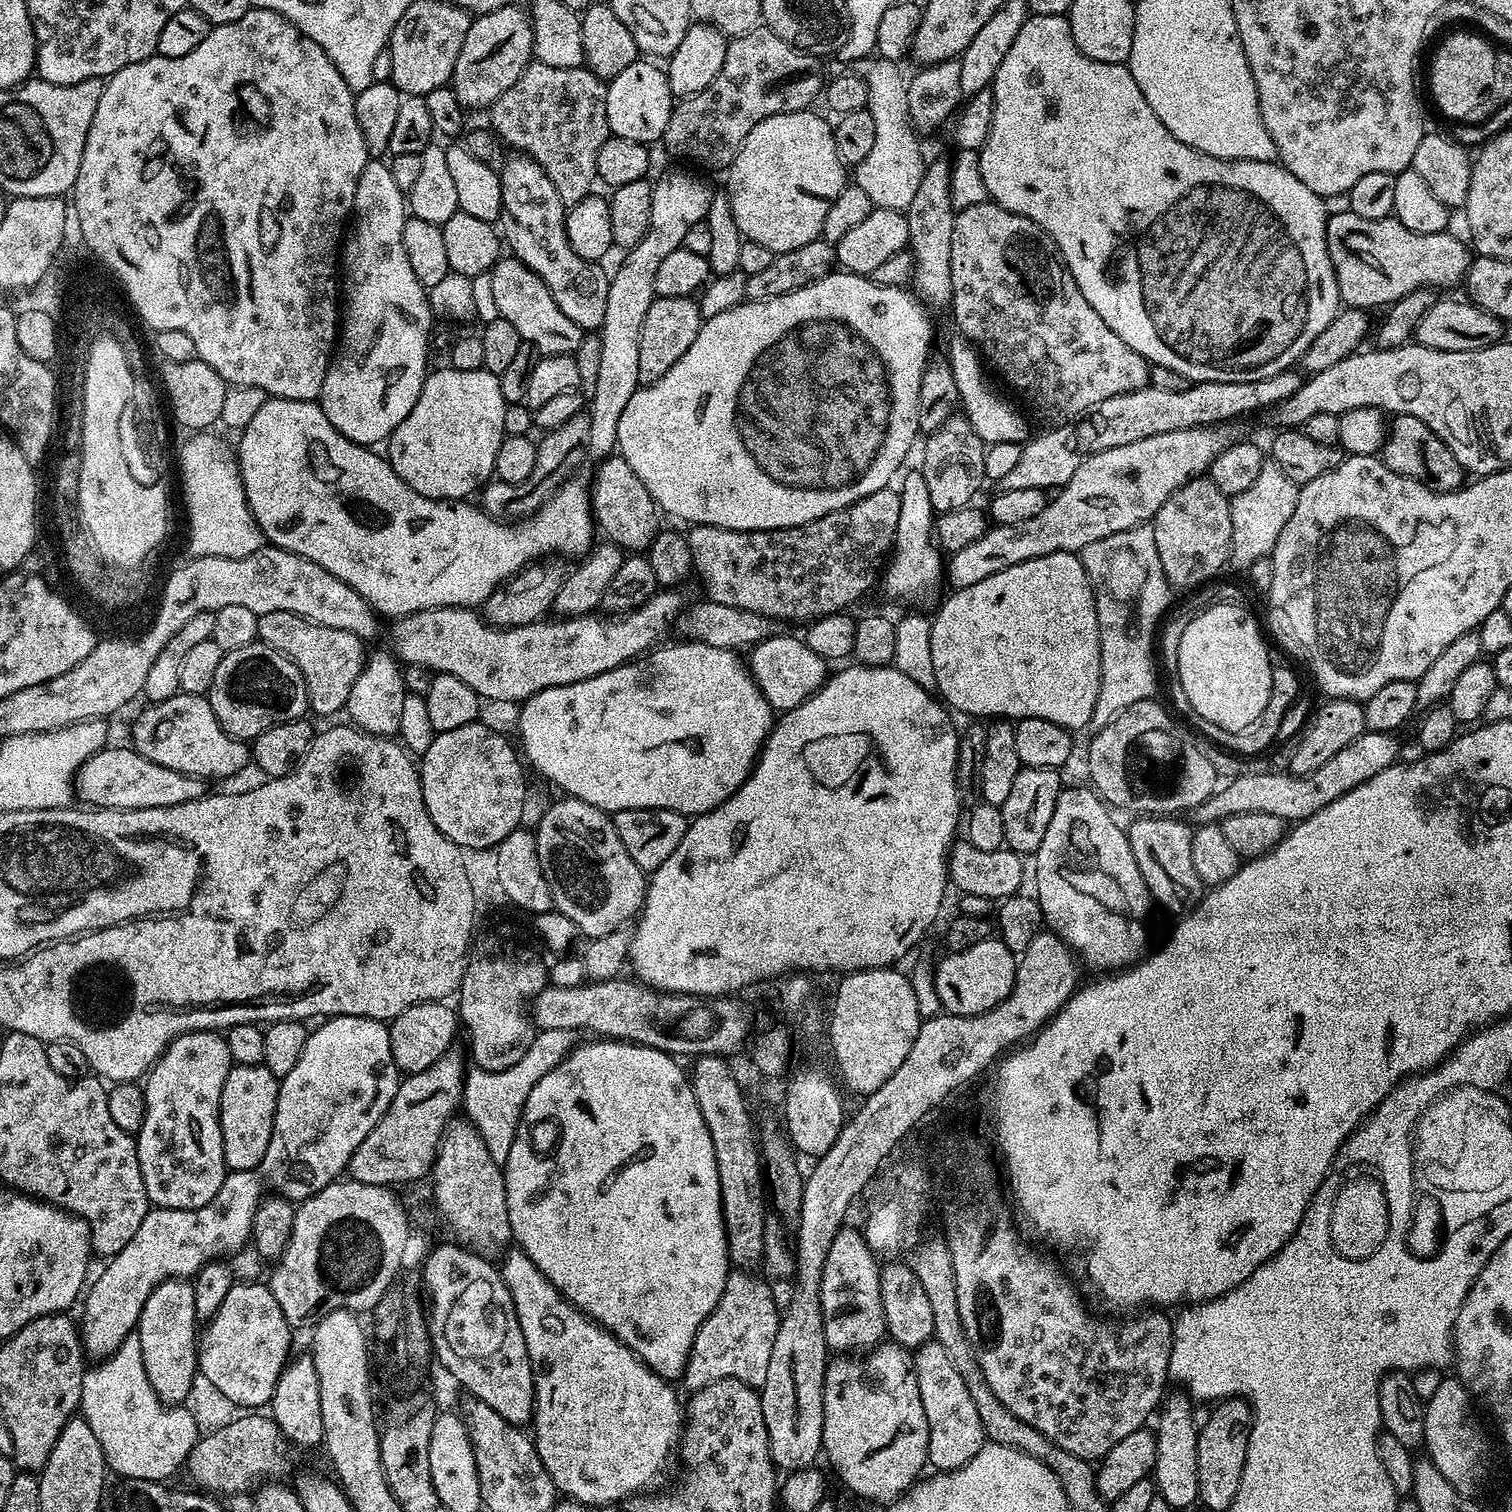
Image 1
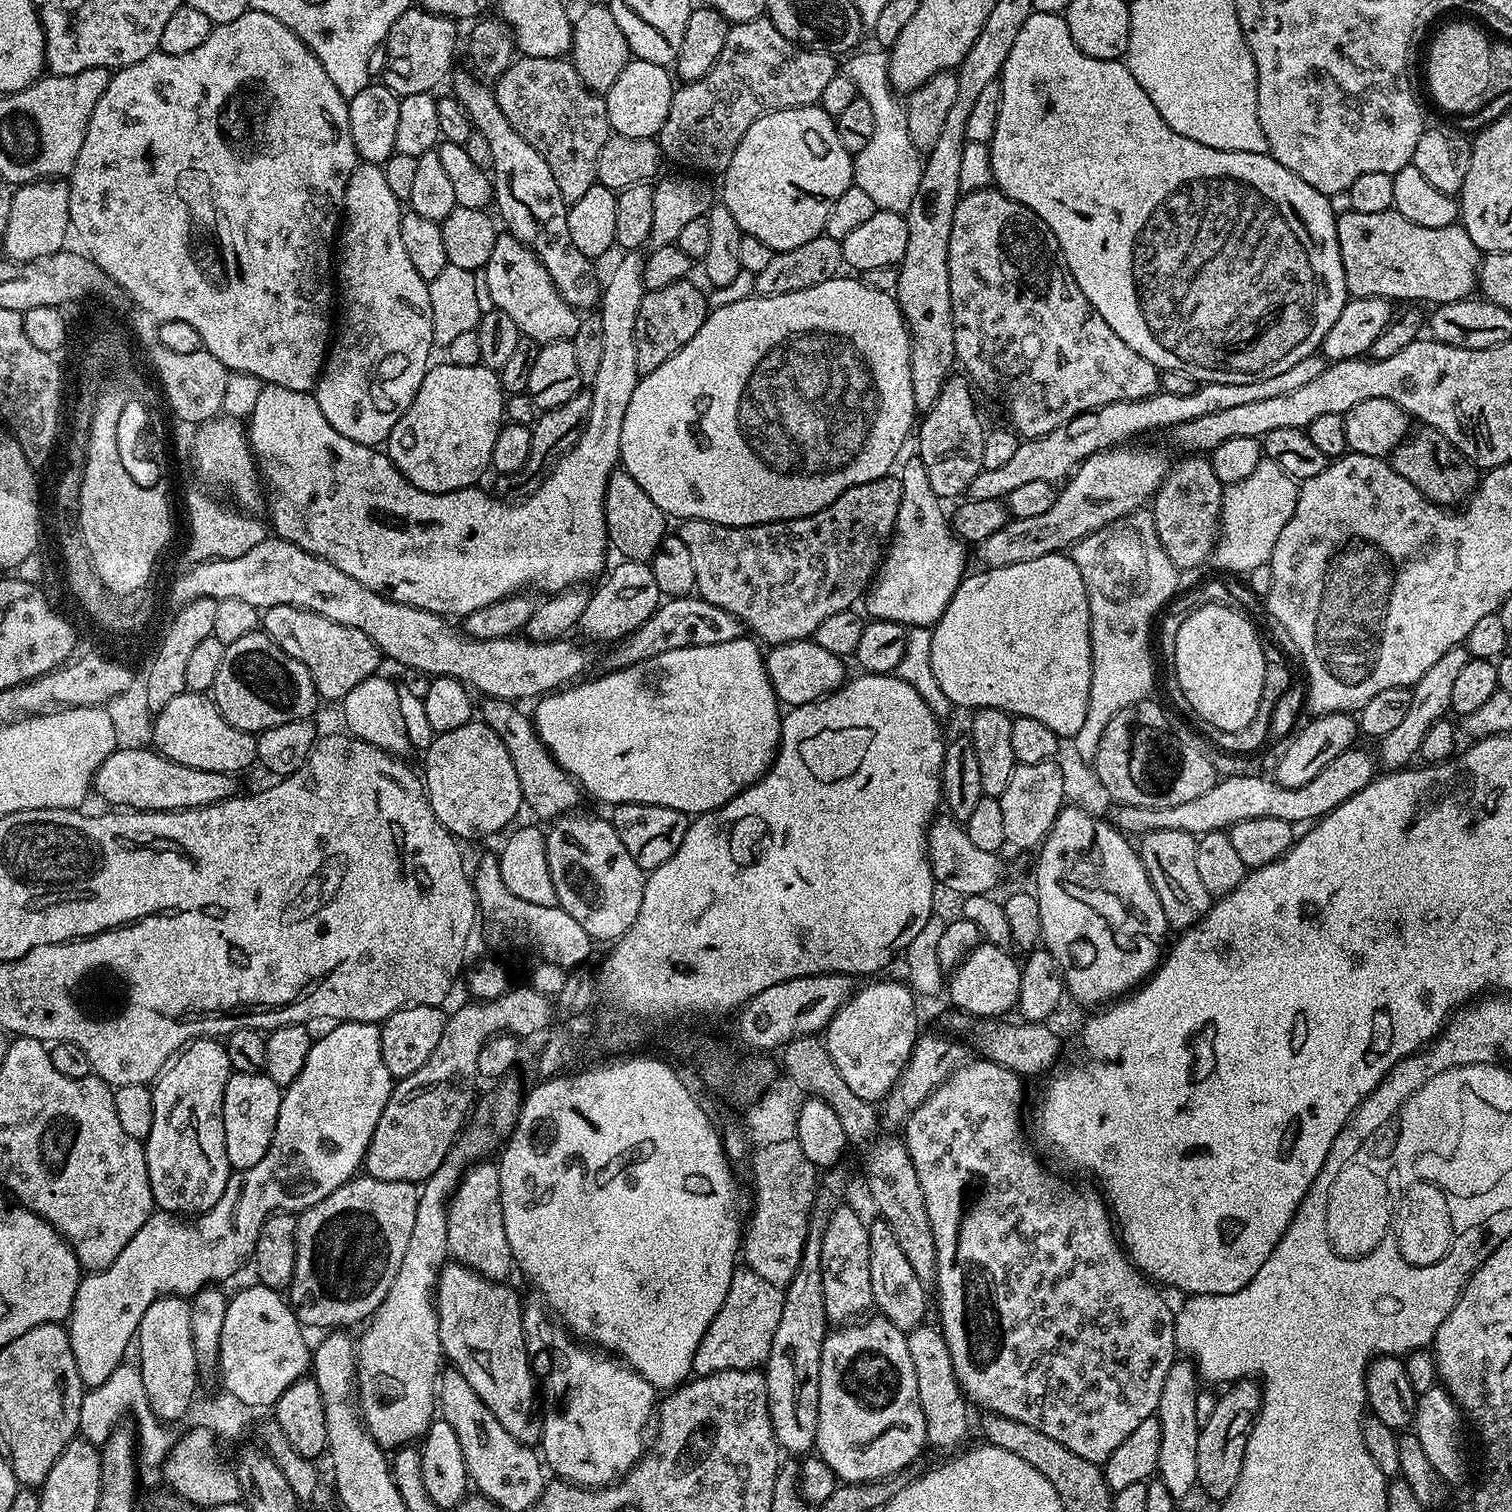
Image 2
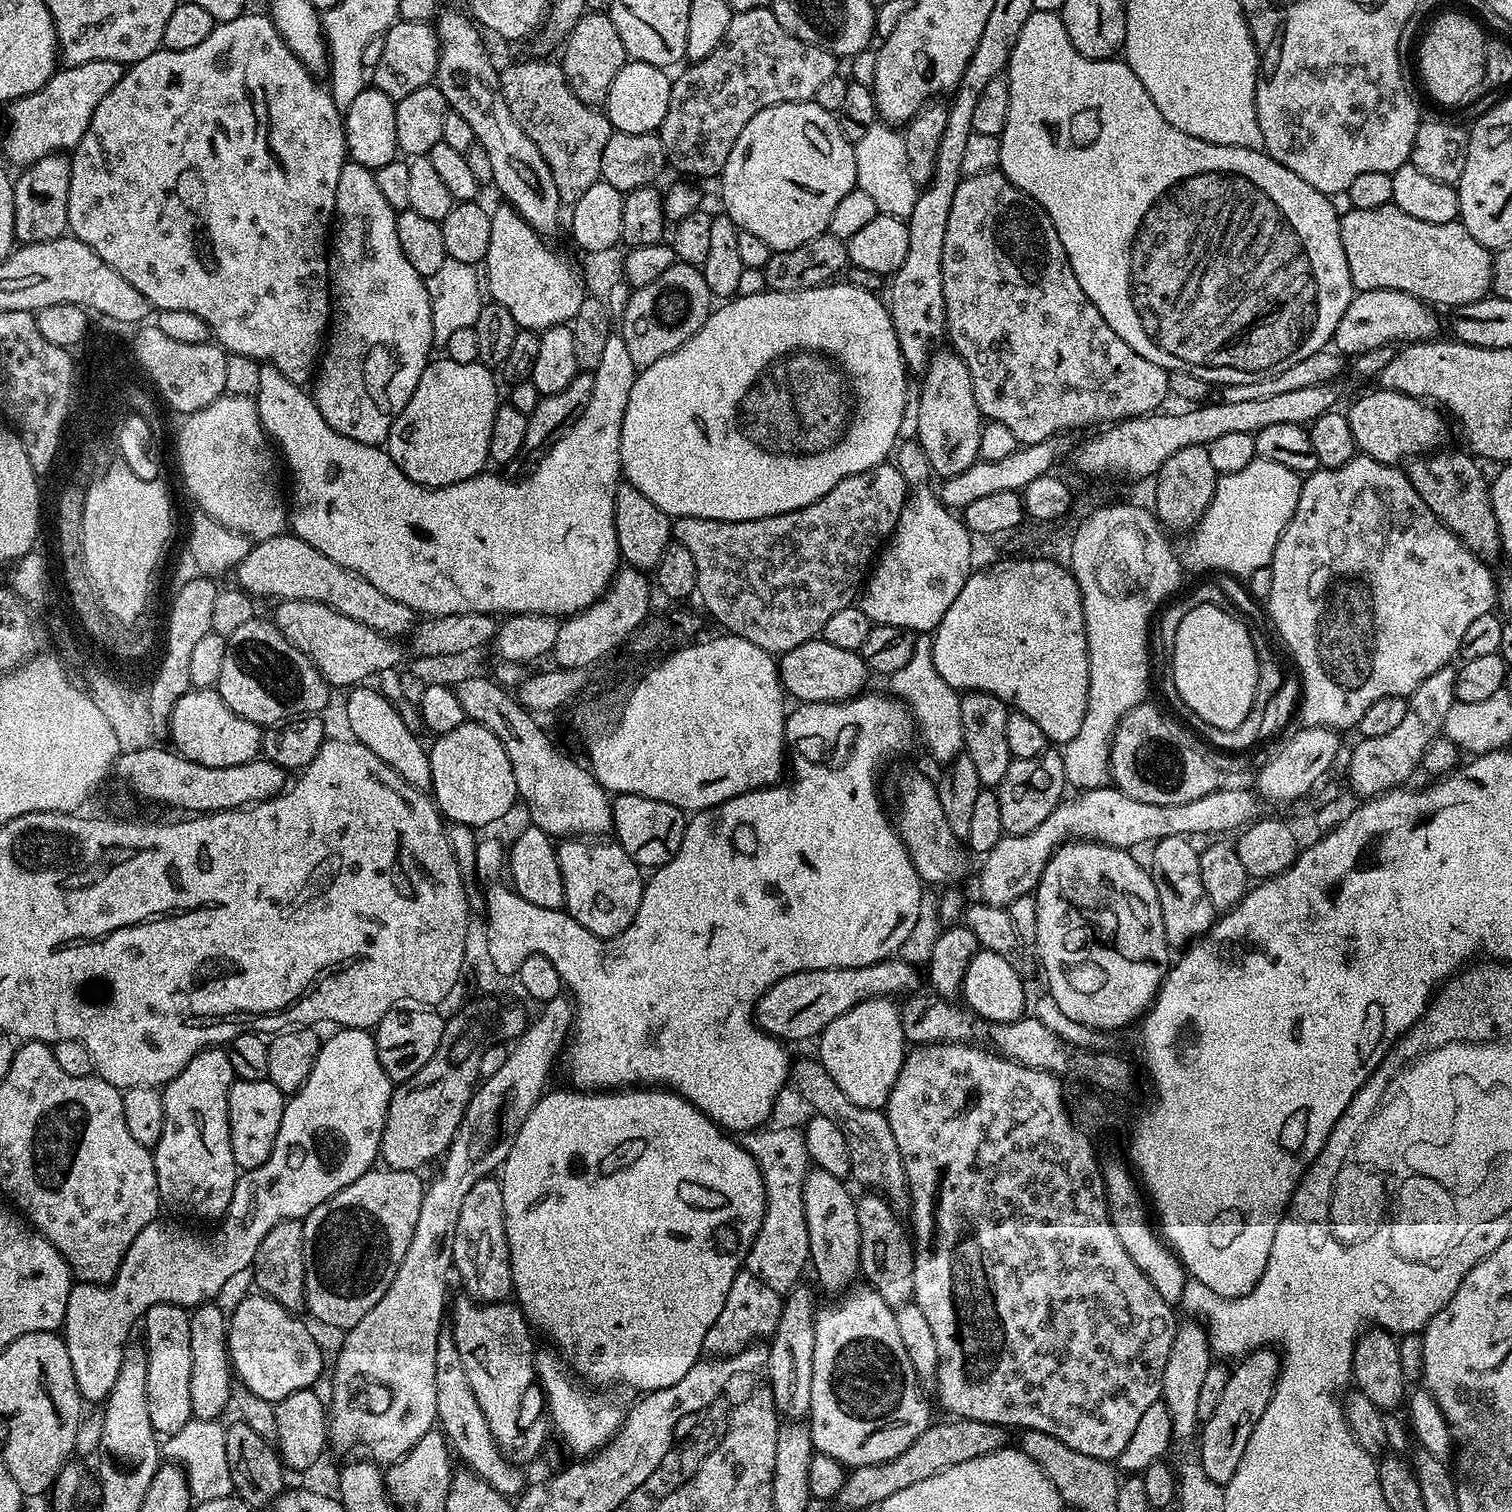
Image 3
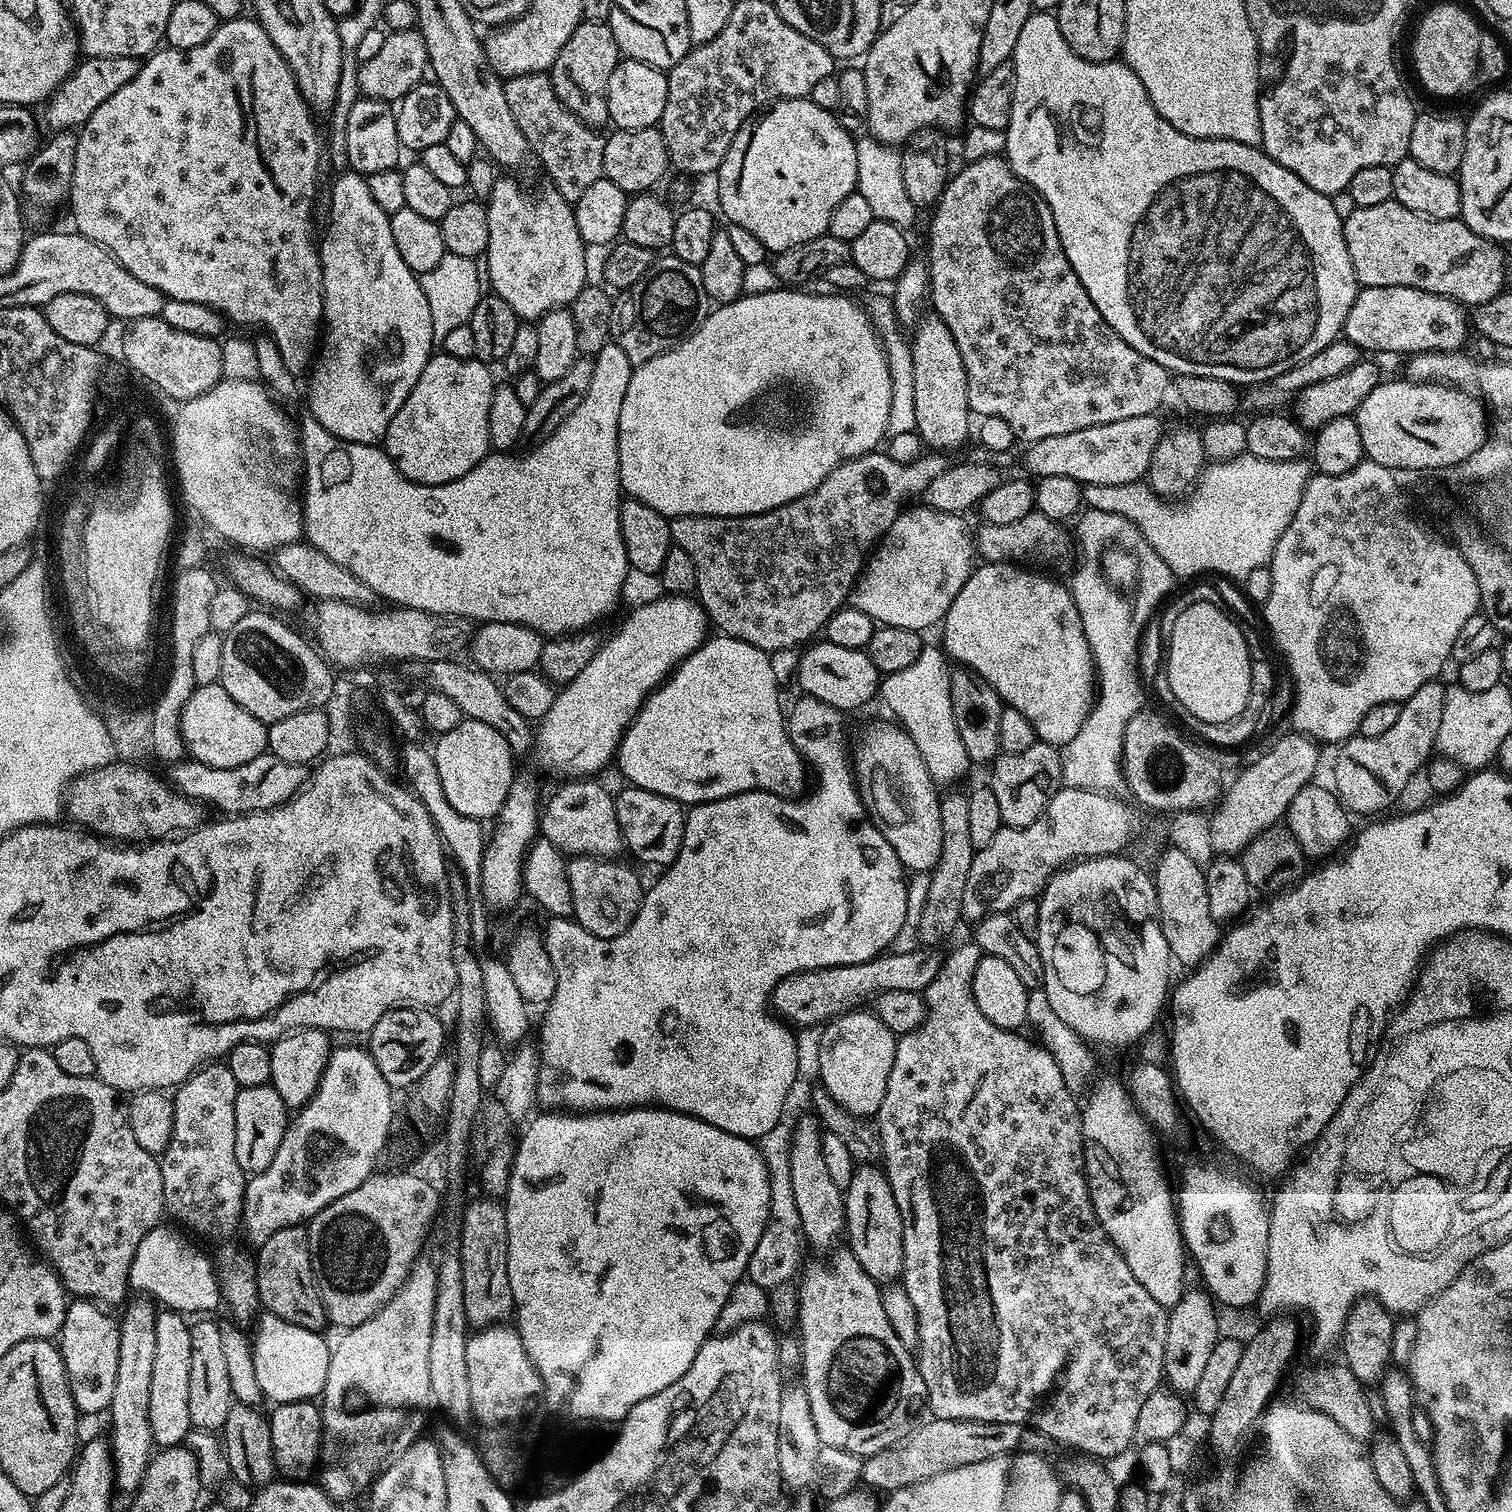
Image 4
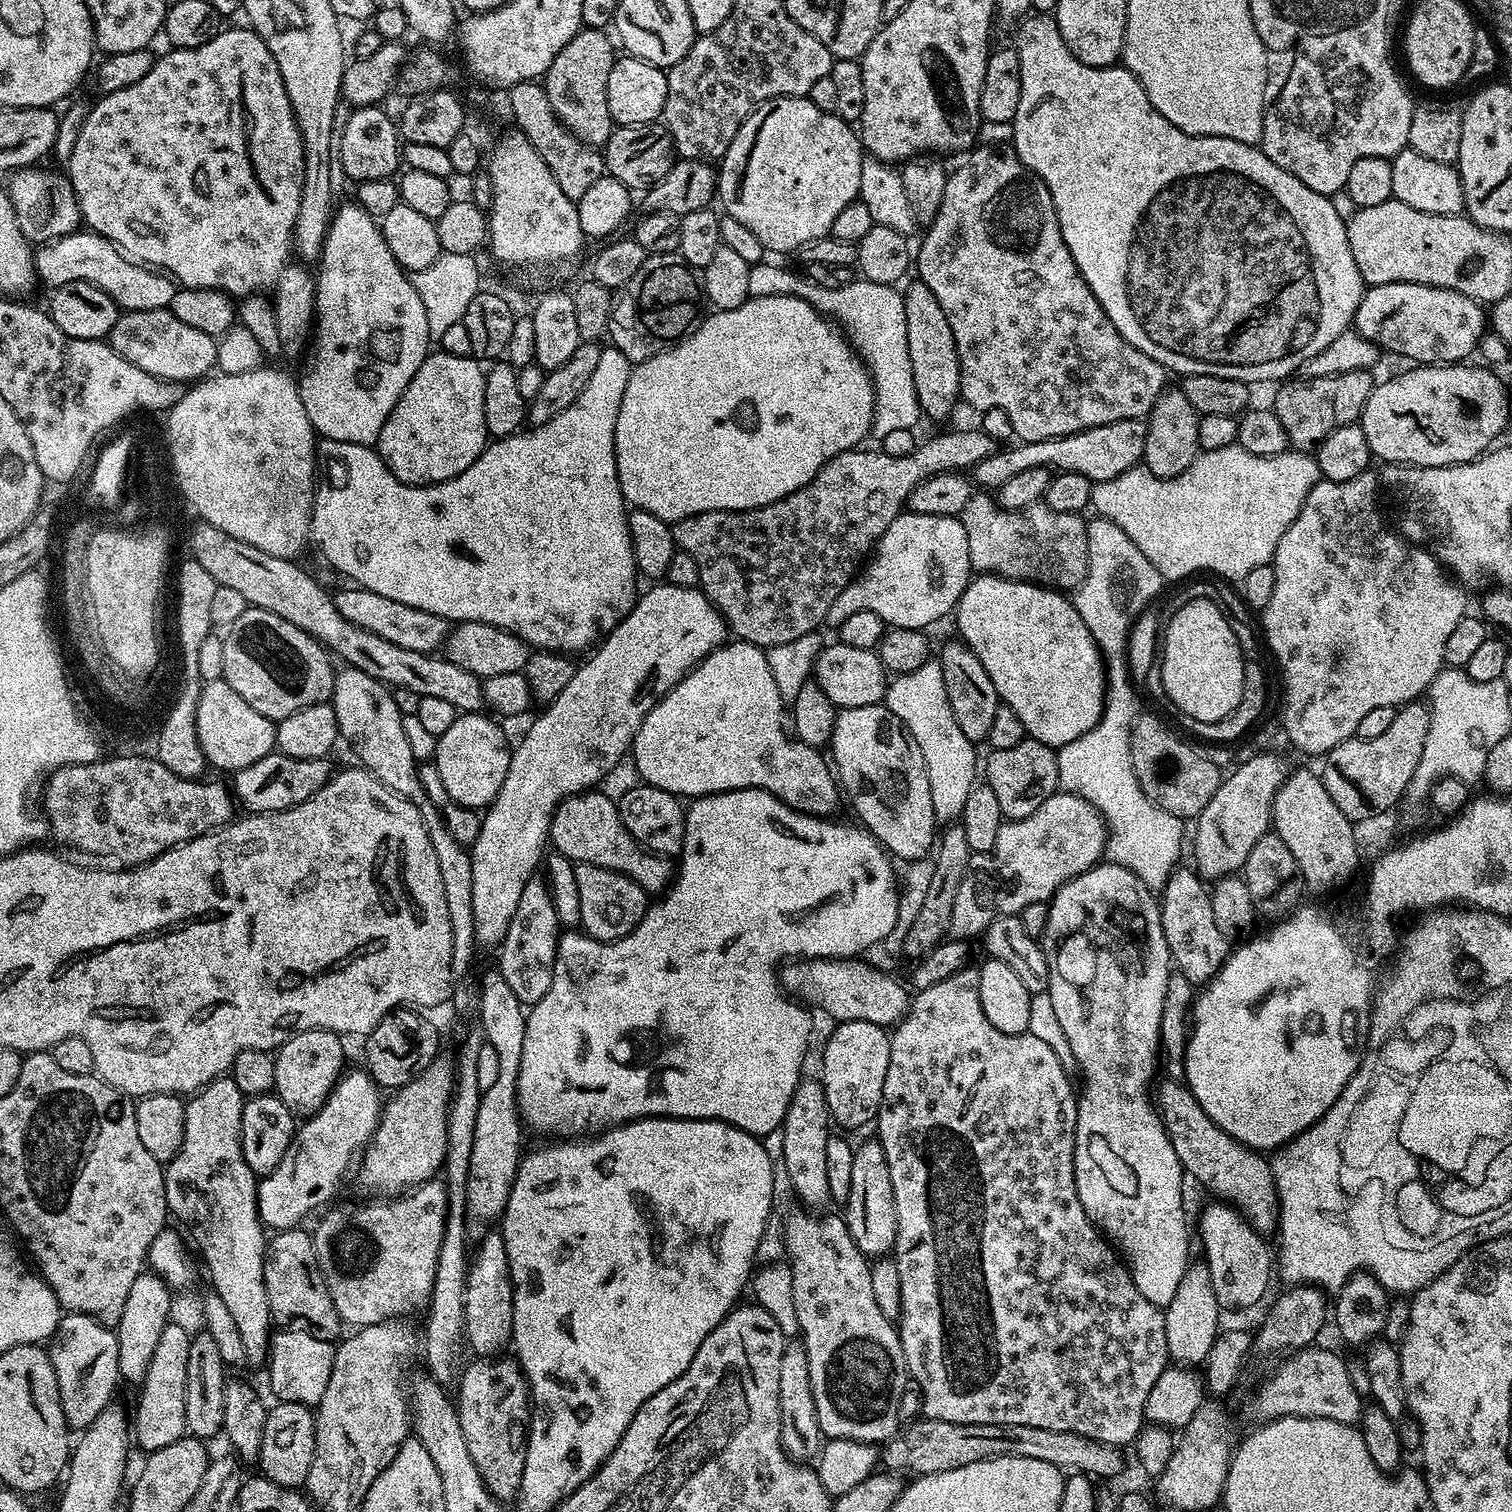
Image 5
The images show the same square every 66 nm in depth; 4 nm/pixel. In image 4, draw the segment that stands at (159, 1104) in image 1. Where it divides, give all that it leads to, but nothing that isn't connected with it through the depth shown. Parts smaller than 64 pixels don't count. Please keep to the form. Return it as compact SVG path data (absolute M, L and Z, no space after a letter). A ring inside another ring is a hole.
M209 1062L203 1068L197 1068L191 1078L175 1089L172 1096L174 1130L170 1134L166 1150L158 1157L167 1215L181 1220L176 1222L185 1229L193 1228L194 1231L201 1232L204 1236L213 1236L216 1240L224 1240L227 1236L234 1235L236 1228L238 1232L244 1214L246 1173L242 1166L238 1166L238 1157L234 1154L234 1098L240 1090L227 1063Z

